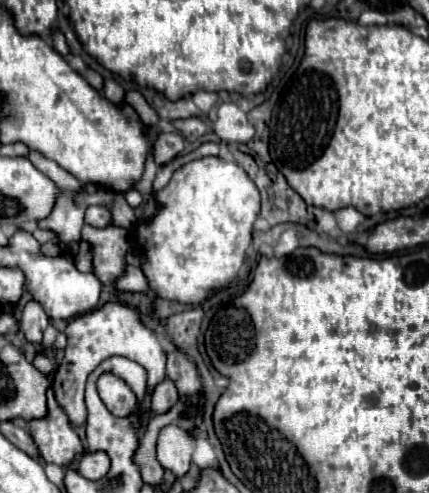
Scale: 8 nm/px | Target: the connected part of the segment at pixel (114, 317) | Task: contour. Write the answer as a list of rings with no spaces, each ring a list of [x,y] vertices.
[[[108,303],[98,311],[92,311],[88,315],[76,317],[68,327],[66,327],[66,349],[64,349],[64,359],[54,375],[52,391],[56,395],[56,401],[60,407],[66,411],[70,417],[70,423],[84,425],[86,423],[86,405],[84,405],[84,385],[86,377],[92,373],[92,369],[112,355],[122,355],[138,362],[148,371],[148,391],[152,391],[164,377],[166,377],[166,353],[160,347],[154,331],[144,327],[136,315],[126,305],[120,303]]]

